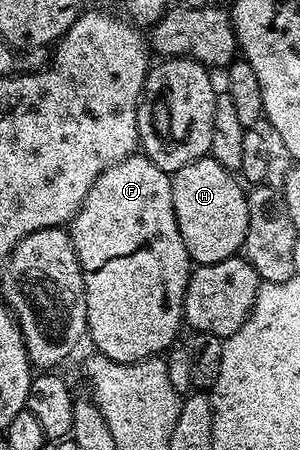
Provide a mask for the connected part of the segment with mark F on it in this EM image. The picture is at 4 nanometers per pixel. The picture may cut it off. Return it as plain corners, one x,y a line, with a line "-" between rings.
141,153
132,154
127,159
109,167
104,173
100,173
100,177
96,177
92,189
88,189
88,197
84,197
82,208
74,214
73,219
68,224
70,240
76,249
76,257
82,266
82,280
86,290
86,330
88,339
94,342
93,350
97,354
108,357
112,361
135,363
141,359
152,359
161,356
175,346
176,340
174,338
177,337
178,330
184,327
182,310
184,309
184,297
190,280
192,260
188,249
184,245
184,237
180,237
180,229
176,225
176,213
172,205
172,185
170,181
171,176
167,172
161,171
151,159
147,159

